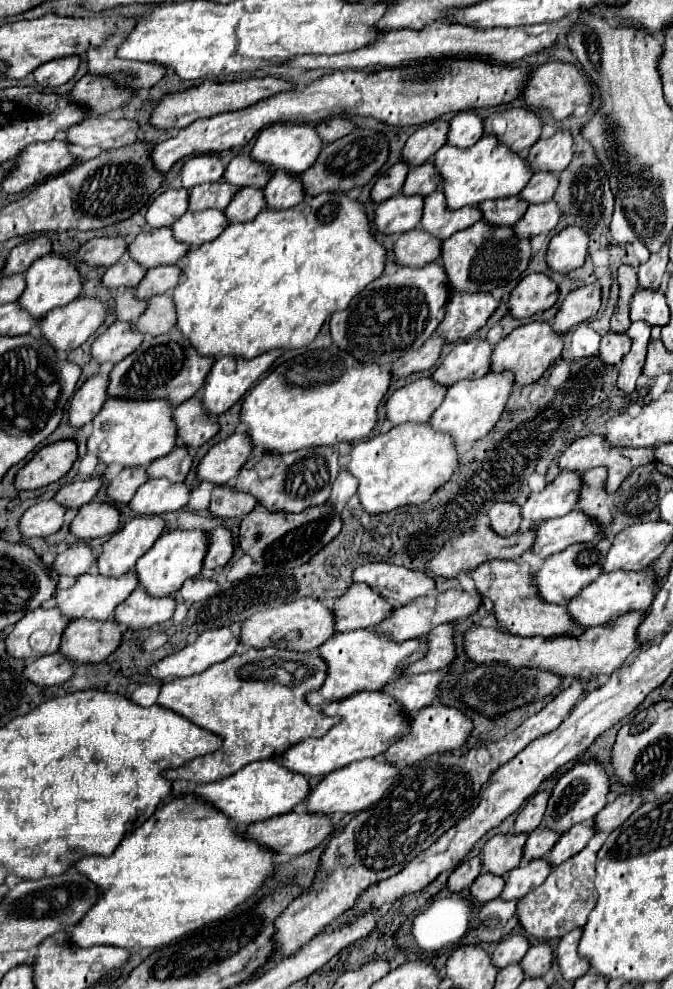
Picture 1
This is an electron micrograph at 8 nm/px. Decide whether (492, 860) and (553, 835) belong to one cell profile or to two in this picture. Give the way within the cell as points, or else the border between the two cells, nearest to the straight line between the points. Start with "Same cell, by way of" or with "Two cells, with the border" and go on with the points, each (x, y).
Two cells, with the border (523, 863), (522, 859), (524, 854), (524, 847), (528, 838), (528, 833)

